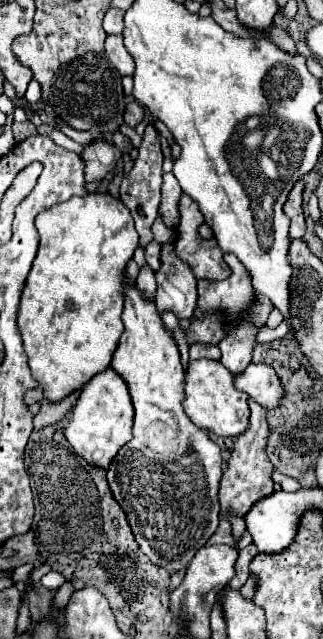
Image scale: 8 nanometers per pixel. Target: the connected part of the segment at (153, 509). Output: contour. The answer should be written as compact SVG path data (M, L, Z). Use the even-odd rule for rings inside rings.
M125 280L125 310L123 310L125 332L113 352L111 368L125 380L129 394L135 406L135 424L133 440L127 442L121 452L115 456L107 470L107 482L113 492L113 498L123 508L129 526L133 530L139 550L159 568L165 568L169 574L181 572L187 568L195 552L205 546L219 524L219 480L221 480L221 450L207 436L205 430L197 428L183 410L183 368L179 360L179 348L167 334L161 316L153 302L147 302L135 286L127 286Z

